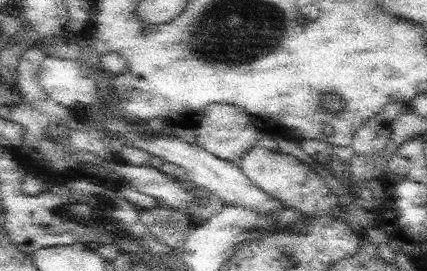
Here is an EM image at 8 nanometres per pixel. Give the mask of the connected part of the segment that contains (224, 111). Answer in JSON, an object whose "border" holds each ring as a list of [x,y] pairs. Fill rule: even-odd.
{"border":[[[212,104],[206,108],[200,122],[193,127],[197,143],[215,154],[222,160],[237,163],[242,162],[242,157],[256,144],[260,138],[261,129],[250,121],[250,115],[238,105]]]}

